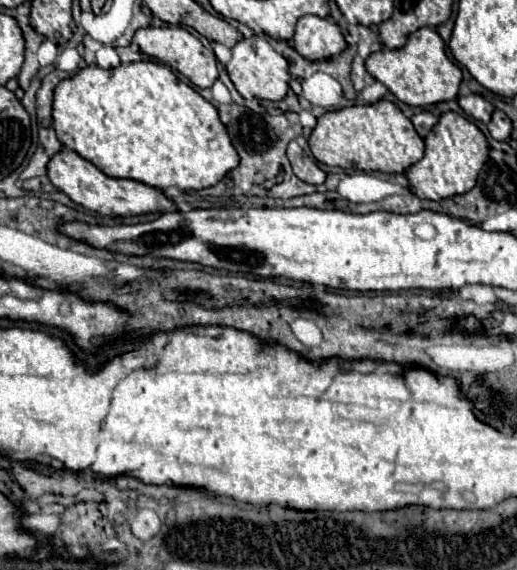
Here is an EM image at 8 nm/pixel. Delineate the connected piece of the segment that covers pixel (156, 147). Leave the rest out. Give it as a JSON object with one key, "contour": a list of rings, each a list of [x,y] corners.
{"contour":[[[139,61],[115,69],[91,65],[73,77],[59,81],[53,101],[53,127],[63,147],[73,149],[97,165],[105,175],[135,179],[157,189],[179,187],[183,191],[197,191],[213,187],[229,173],[229,169],[239,165],[237,151],[233,149],[225,125],[219,121],[217,109],[191,85],[183,83],[167,65],[155,61]]]}

